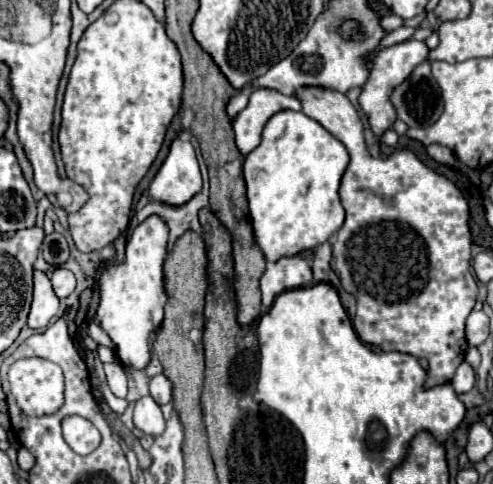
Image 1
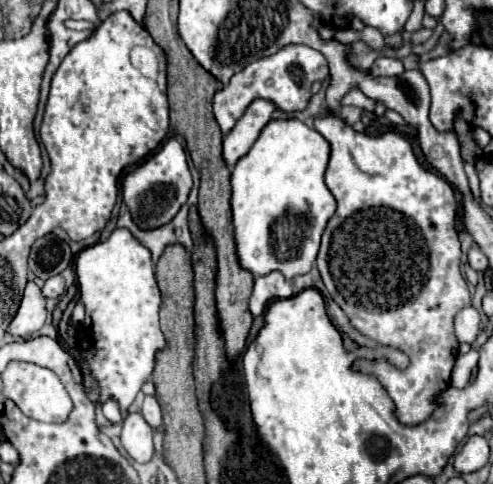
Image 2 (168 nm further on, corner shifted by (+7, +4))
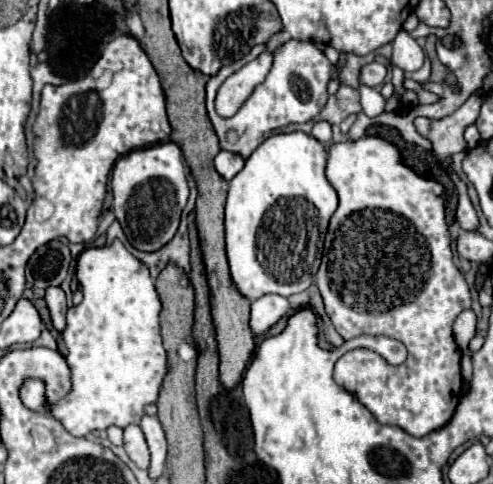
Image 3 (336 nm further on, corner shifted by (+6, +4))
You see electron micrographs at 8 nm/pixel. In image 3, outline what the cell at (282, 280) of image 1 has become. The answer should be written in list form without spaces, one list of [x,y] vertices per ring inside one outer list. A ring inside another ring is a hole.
[[[264,294],[252,302],[250,328],[258,336],[258,334],[266,332],[274,322],[278,322],[288,312],[290,312],[288,298],[284,298],[280,294]]]

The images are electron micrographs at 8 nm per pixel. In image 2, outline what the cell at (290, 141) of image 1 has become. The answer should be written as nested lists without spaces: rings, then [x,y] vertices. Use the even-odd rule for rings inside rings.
[[[271,120],[249,154],[235,164],[231,170],[231,210],[235,248],[243,270],[253,276],[277,270],[283,278],[293,280],[313,268],[321,234],[337,208],[323,180],[329,150],[329,142],[303,122]]]

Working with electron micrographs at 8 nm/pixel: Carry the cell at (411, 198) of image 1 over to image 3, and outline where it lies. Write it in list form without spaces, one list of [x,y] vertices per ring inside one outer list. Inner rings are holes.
[[[380,136],[332,144],[328,150],[326,178],[340,198],[338,210],[330,218],[322,264],[316,274],[326,314],[344,340],[362,334],[388,336],[400,340],[410,352],[410,360],[392,366],[374,350],[350,350],[336,362],[334,378],[342,388],[354,392],[378,422],[400,426],[416,438],[426,436],[452,418],[462,396],[460,350],[452,338],[452,324],[456,316],[472,304],[470,288],[452,262],[452,236],[446,224],[444,206],[446,188],[432,178],[418,176],[404,164],[398,146]]]

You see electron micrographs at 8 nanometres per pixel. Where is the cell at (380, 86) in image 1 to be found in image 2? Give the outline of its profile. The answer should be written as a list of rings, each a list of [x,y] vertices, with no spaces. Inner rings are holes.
[[[379,56],[373,66],[371,66],[371,74],[377,78],[389,78],[389,76],[401,76],[405,72],[401,60],[397,58],[389,58],[389,56]]]

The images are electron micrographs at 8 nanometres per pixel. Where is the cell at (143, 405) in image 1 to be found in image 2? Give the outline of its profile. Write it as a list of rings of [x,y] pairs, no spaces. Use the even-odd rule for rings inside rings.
[[[139,412],[129,414],[123,420],[121,444],[133,460],[137,460],[137,462],[149,462],[151,460],[151,456],[153,456],[153,430],[141,418]]]

